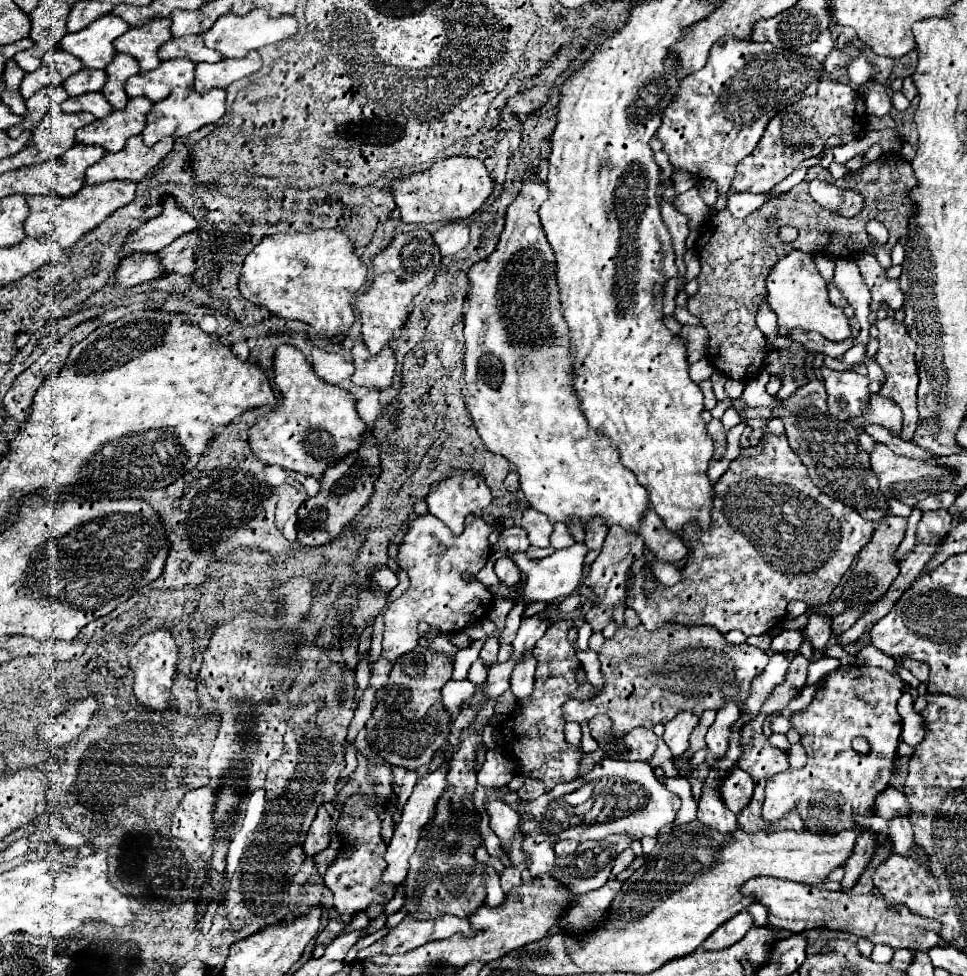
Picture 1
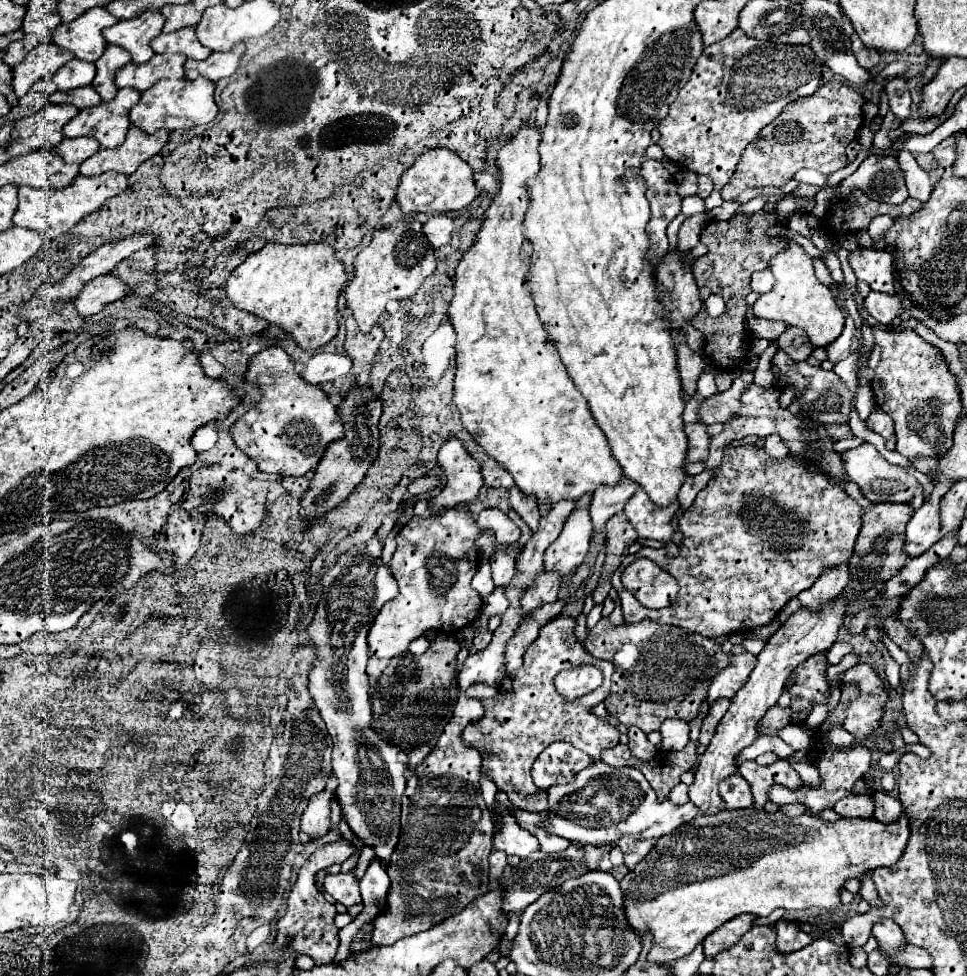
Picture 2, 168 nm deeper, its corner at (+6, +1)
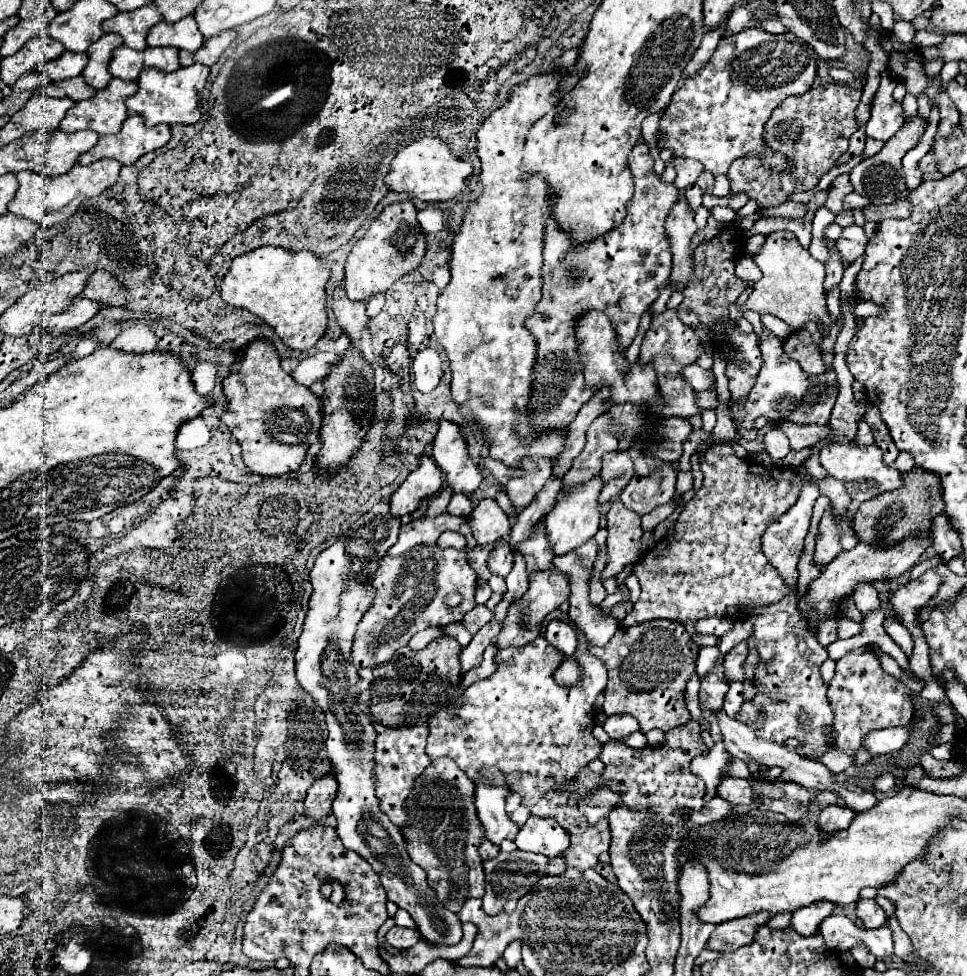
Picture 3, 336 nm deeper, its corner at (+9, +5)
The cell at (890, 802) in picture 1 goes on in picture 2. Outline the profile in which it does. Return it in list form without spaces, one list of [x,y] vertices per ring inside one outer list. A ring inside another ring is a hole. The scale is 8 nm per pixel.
[[[849,795],[833,805],[833,811],[841,817],[847,817],[847,819],[853,819],[853,817],[869,819],[873,815],[873,809],[875,809],[875,805],[873,805],[871,795],[863,795],[863,797]]]

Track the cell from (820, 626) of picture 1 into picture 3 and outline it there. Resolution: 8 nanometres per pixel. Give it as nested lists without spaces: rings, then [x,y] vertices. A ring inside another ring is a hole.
[[[830,509],[822,515],[820,521],[820,539],[816,541],[816,553],[814,553],[814,565],[824,571],[828,563],[832,563],[842,551],[850,551],[852,547],[856,547],[856,535],[852,535],[852,527],[850,527],[850,517],[844,517],[844,523],[840,523],[840,527],[836,527],[836,523],[832,523],[832,513]]]

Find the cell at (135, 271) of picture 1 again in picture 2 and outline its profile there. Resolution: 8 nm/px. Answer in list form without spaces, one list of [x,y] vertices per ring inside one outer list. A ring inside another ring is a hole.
[[[103,275],[93,279],[83,287],[79,297],[75,299],[75,309],[81,317],[91,317],[99,313],[107,303],[113,303],[125,297],[129,289],[113,275]]]

